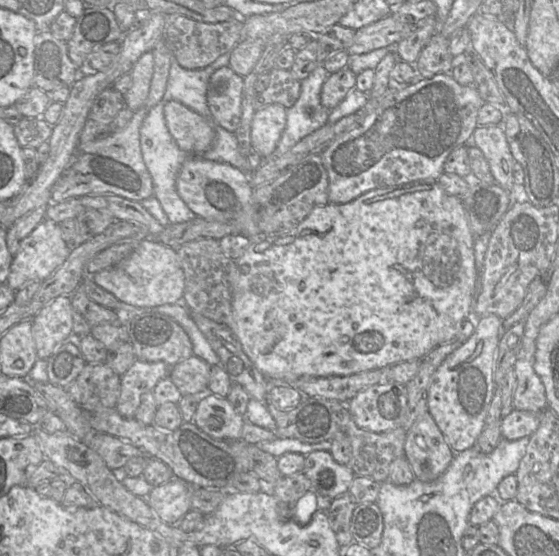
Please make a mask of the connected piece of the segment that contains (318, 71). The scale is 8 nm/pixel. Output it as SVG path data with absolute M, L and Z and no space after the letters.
M318 65L307 78L301 80L301 91L296 103L287 109L286 126L271 155L263 158L276 159L286 153L302 138L328 123L329 109L320 103L320 93L329 73Z

